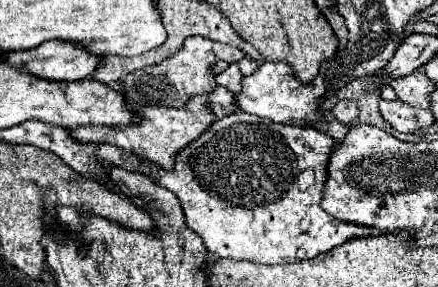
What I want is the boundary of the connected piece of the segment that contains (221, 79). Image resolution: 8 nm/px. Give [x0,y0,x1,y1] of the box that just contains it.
[217,63,243,93]

